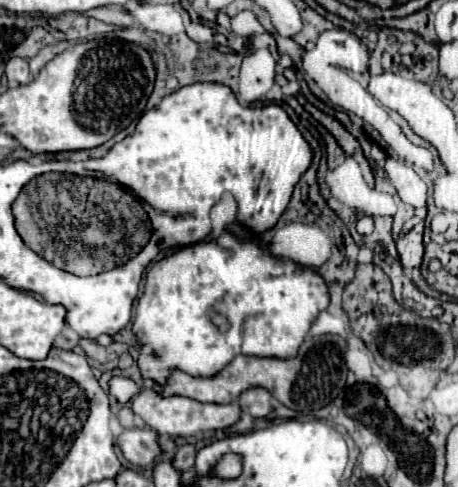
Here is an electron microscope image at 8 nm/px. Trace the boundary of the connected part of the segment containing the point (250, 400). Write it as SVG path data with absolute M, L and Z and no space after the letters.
M247 388L241 396L239 396L239 408L247 414L251 414L253 418L263 418L269 414L271 406L269 406L269 398L271 394L265 388Z

